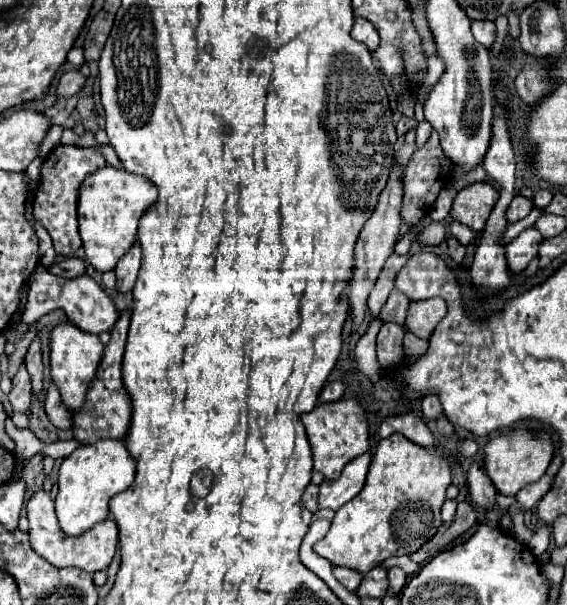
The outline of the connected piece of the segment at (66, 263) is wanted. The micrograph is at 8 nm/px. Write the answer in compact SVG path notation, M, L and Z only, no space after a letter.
M69 257L69 259L63 259L61 263L53 263L47 267L49 273L53 275L65 275L65 277L75 277L79 273L85 273L85 263L77 257Z

